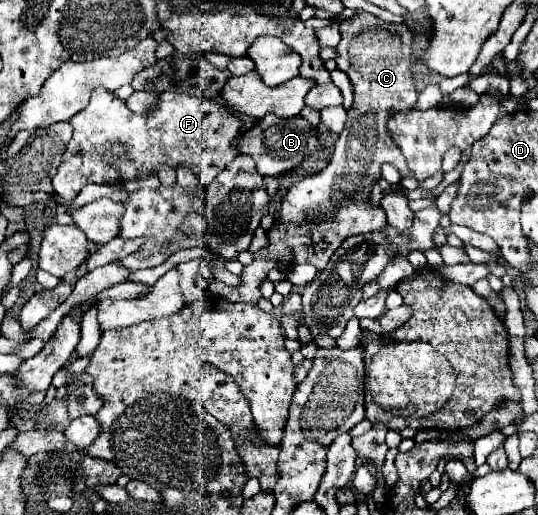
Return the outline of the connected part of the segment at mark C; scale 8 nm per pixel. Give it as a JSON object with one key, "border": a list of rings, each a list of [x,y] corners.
{"border":[[[396,25],[396,29],[402,35],[396,35],[388,29],[372,27],[368,31],[368,59],[354,57],[352,63],[338,63],[338,67],[350,77],[354,103],[348,109],[346,125],[336,141],[336,151],[330,165],[324,171],[298,181],[286,191],[286,197],[280,203],[280,213],[274,219],[274,225],[266,231],[270,245],[254,253],[254,261],[242,269],[240,285],[234,287],[212,281],[208,289],[214,297],[232,303],[256,303],[262,297],[260,283],[268,277],[272,269],[310,263],[318,271],[322,271],[332,253],[348,237],[386,229],[386,213],[382,211],[382,207],[370,203],[370,191],[376,179],[382,177],[382,163],[404,163],[402,151],[392,141],[388,119],[398,113],[410,113],[418,97],[414,75],[410,71],[412,33],[406,25]]]}

